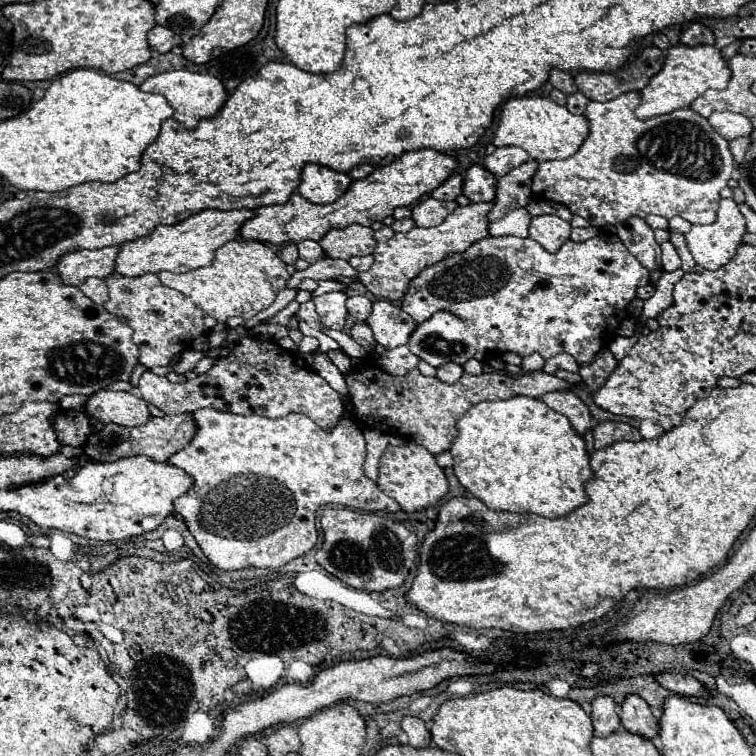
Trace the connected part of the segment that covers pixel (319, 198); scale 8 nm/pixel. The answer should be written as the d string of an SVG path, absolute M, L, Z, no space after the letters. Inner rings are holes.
M310 163L302 169L302 181L298 193L312 203L334 203L352 185L348 173L334 171L324 165Z

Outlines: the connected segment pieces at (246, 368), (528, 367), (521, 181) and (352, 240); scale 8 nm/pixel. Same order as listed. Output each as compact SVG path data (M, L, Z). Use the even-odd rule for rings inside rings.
M242 337L228 355L220 355L214 367L206 375L184 383L170 383L166 377L158 377L146 371L140 377L138 391L144 401L156 405L160 411L194 413L198 409L222 409L238 415L264 415L270 419L284 417L288 413L304 413L322 429L330 429L338 417L344 415L344 403L338 391L334 391L318 373L312 373L296 363L296 355L282 349L274 341Z
M532 353L532 355L524 357L524 361L522 361L524 371L540 371L542 367L544 367L544 357L538 353Z
M530 159L526 163L522 163L516 169L510 169L510 173L506 173L504 177L498 179L498 187L496 187L496 203L494 209L488 213L490 221L496 221L500 217L504 217L506 213L518 209L518 207L526 207L532 201L532 179L534 173L538 169L538 161Z
M348 225L344 229L330 229L320 241L326 257L332 259L350 259L370 255L376 247L372 227Z

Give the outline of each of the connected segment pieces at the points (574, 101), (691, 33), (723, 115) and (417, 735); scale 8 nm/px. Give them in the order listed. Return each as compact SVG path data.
M578 91L578 93L574 93L574 95L568 95L568 111L570 113L574 113L574 115L582 115L584 111L586 111L586 103L588 103L588 99Z
M694 21L684 29L684 33L680 37L680 43L684 43L684 45L698 45L698 43L712 45L714 43L714 33L706 25Z
M714 111L708 117L710 125L724 137L724 139L736 139L742 135L750 135L752 133L752 123L746 115L740 113L732 113L732 111Z
M404 717L402 719L402 729L404 733L408 735L408 743L412 747L430 747L432 743L432 737L430 737L430 731L426 729L426 723L418 717Z

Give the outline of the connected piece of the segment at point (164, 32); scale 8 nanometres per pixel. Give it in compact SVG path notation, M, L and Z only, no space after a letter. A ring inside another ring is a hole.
M154 25L154 29L150 29L150 33L148 33L148 43L158 53L168 53L172 47L182 45L182 39L172 29L166 29L162 25Z

